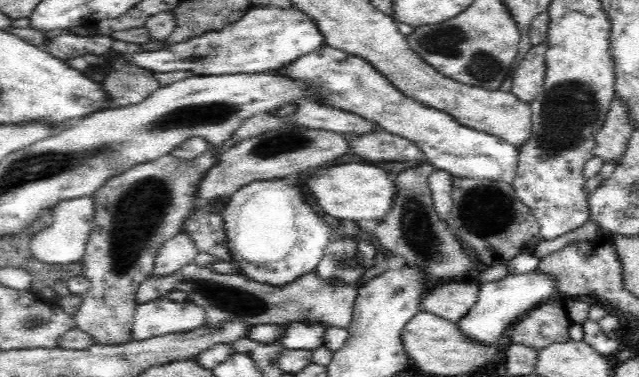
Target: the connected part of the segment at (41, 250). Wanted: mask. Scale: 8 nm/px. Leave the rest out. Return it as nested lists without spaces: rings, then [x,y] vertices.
[[[92,196],[65,200],[53,206],[51,223],[35,232],[29,242],[33,256],[47,264],[66,265],[81,262],[91,234],[94,212],[95,202]]]

